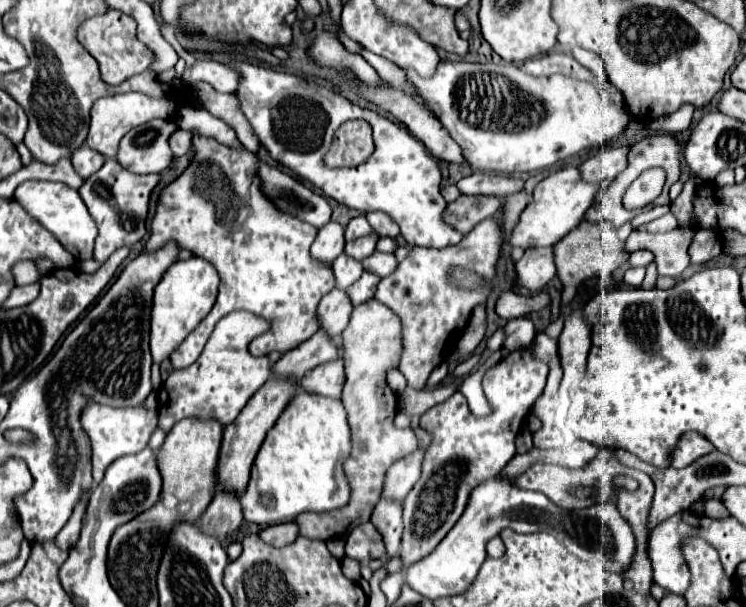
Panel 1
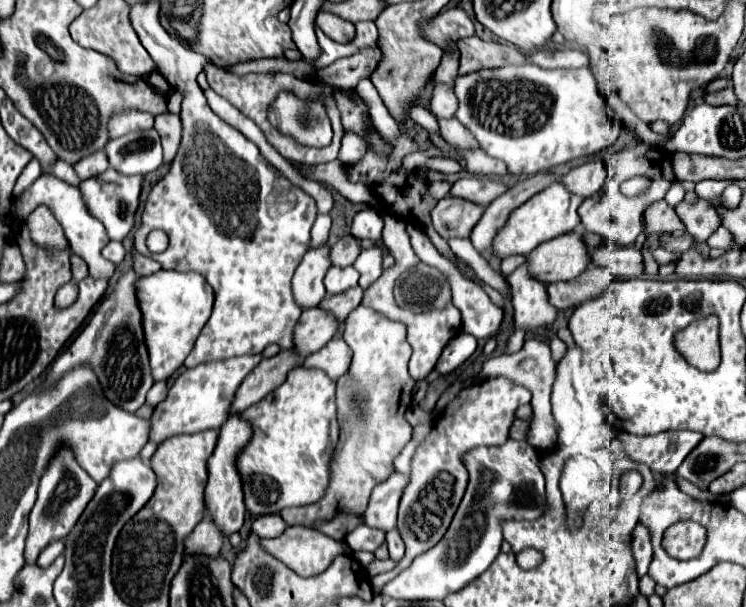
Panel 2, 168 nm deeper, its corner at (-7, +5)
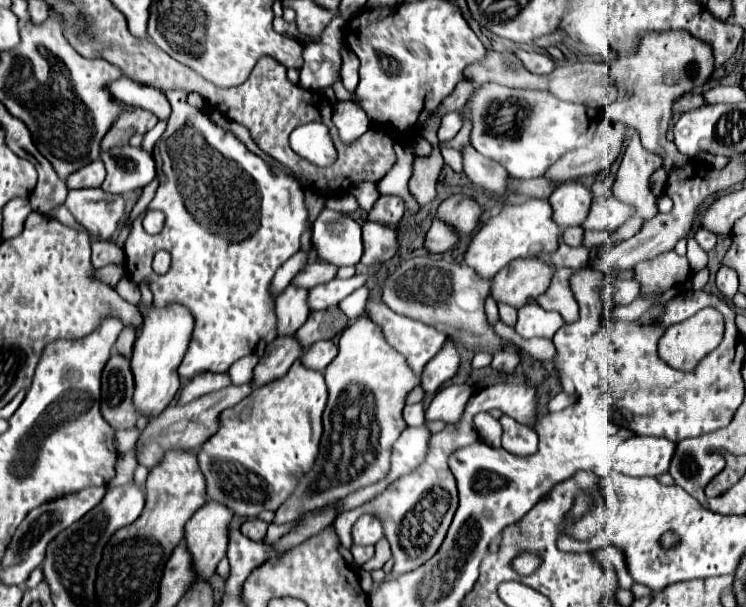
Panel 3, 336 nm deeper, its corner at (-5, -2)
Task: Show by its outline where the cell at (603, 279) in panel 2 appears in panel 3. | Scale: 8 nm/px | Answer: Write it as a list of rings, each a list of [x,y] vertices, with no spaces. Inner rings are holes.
[[[557,269],[549,289],[541,295],[537,303],[545,309],[545,311],[557,311],[563,315],[565,323],[573,323],[579,319],[579,305],[567,285],[567,277],[569,273],[573,273],[571,269]]]

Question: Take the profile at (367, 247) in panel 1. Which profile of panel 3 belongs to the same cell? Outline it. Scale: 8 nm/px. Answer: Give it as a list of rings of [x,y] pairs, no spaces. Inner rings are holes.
[[[315,261],[315,263],[307,263],[307,265],[293,277],[291,285],[303,287],[303,289],[311,289],[311,287],[315,287],[315,285],[321,285],[321,283],[331,281],[335,275],[337,275],[337,267],[333,267],[331,263]]]

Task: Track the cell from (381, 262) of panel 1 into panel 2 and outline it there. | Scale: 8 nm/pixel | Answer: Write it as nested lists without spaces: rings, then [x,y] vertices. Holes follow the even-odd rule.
[[[379,246],[363,250],[353,266],[361,274],[359,286],[369,288],[383,274],[383,250]]]

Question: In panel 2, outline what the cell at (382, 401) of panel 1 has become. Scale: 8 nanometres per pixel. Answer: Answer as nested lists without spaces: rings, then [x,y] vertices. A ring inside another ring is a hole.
[[[361,304],[347,316],[343,338],[353,350],[353,360],[347,374],[337,382],[341,436],[331,460],[329,492],[319,504],[285,508],[281,516],[287,526],[311,528],[317,522],[331,522],[339,514],[339,500],[363,500],[365,512],[371,490],[393,472],[393,460],[411,440],[413,428],[403,416],[411,406],[415,384],[407,372],[411,358],[407,326]]]

